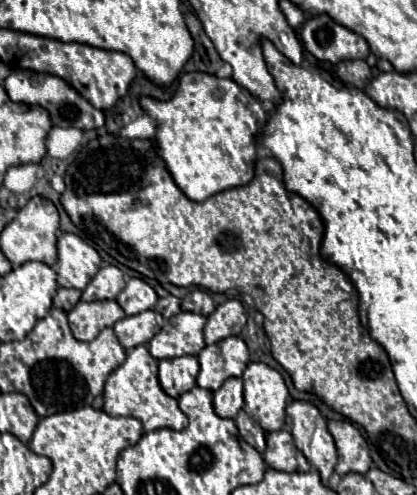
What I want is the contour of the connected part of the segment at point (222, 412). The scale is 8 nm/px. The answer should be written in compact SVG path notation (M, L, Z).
M228 378L228 382L224 382L224 386L214 392L214 410L220 418L234 418L242 406L242 380Z

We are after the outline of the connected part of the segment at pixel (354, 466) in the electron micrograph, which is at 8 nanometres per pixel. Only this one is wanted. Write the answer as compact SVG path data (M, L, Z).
M332 420L328 422L328 430L338 450L336 472L340 476L350 474L350 472L366 474L372 466L372 458L370 458L368 444L358 432L358 428L348 420Z

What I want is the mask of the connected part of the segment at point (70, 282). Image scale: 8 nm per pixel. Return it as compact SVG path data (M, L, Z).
M60 234L58 238L58 284L64 288L78 288L92 280L100 268L100 254L76 234Z

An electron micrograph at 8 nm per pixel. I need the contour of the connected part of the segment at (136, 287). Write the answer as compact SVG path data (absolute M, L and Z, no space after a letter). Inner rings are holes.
M130 278L126 288L116 298L116 302L122 306L122 310L128 316L140 314L144 310L152 310L156 300L158 300L158 294L154 292L154 288L140 278Z

